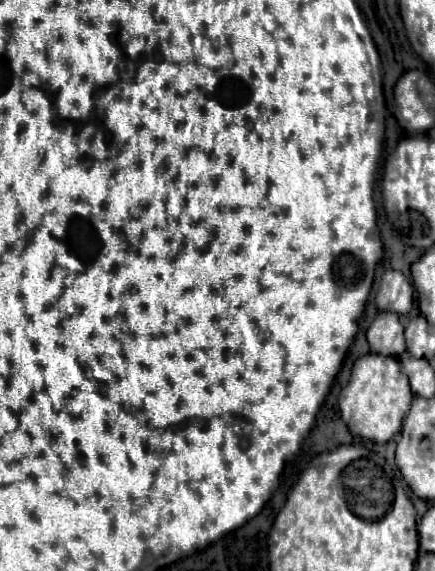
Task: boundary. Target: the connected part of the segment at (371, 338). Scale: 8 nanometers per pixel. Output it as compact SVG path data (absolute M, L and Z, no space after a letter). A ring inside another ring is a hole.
M379 312L367 330L367 342L373 352L399 356L405 352L403 324L395 312Z

